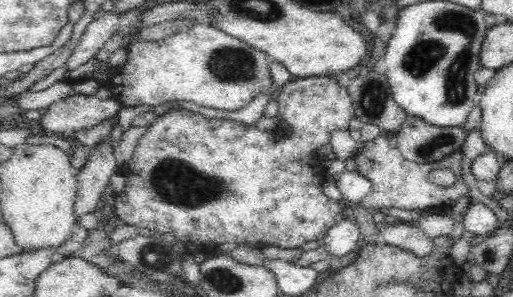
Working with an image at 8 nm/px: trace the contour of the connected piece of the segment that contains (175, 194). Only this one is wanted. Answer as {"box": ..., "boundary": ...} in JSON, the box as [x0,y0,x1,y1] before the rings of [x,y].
{"box":[112,75,354,249],"boundary":[[[329,75],[308,78],[291,78],[279,93],[278,102],[280,103],[278,117],[285,121],[289,128],[281,126],[275,130],[261,131],[256,126],[243,124],[233,120],[206,119],[205,116],[190,112],[189,110],[177,107],[166,111],[160,116],[154,116],[153,122],[147,124],[145,134],[141,136],[137,143],[132,159],[127,164],[127,170],[133,174],[126,174],[127,182],[123,191],[117,194],[113,202],[112,215],[115,216],[120,224],[130,224],[138,228],[154,230],[157,235],[171,234],[179,241],[179,247],[187,242],[193,244],[223,244],[224,242],[236,242],[238,245],[261,243],[262,245],[273,245],[284,249],[293,249],[317,240],[321,242],[328,233],[328,230],[339,224],[343,218],[343,204],[327,197],[323,193],[321,179],[313,172],[313,162],[318,150],[330,143],[331,133],[337,130],[350,130],[349,123],[354,118],[352,100],[346,88],[342,88]]]}

